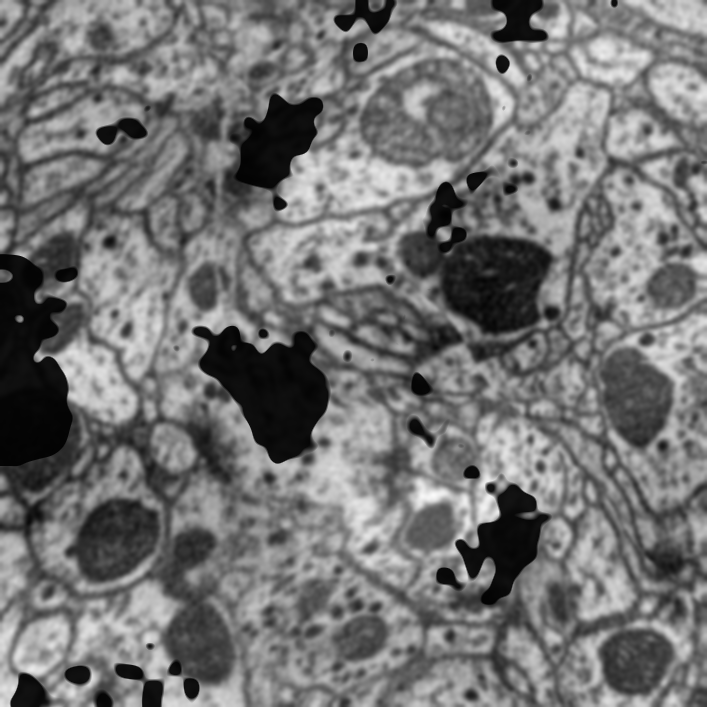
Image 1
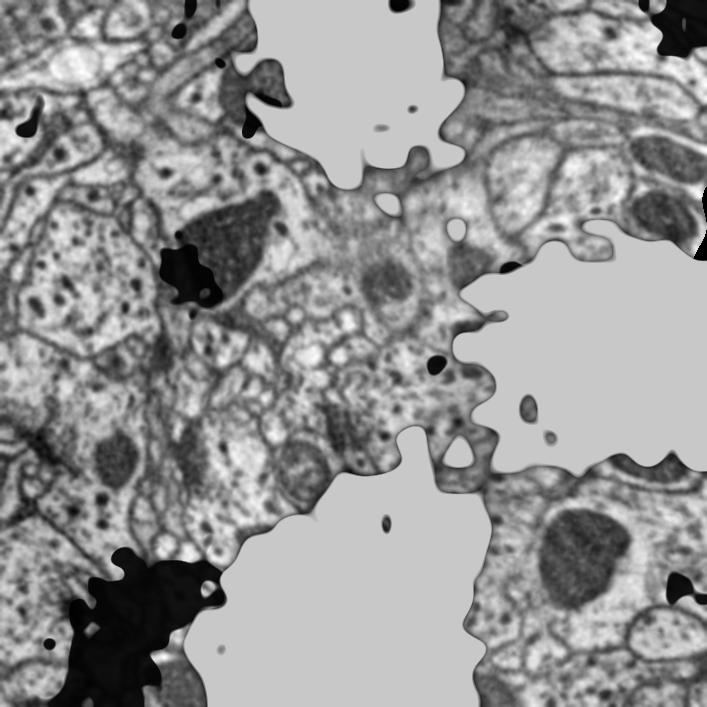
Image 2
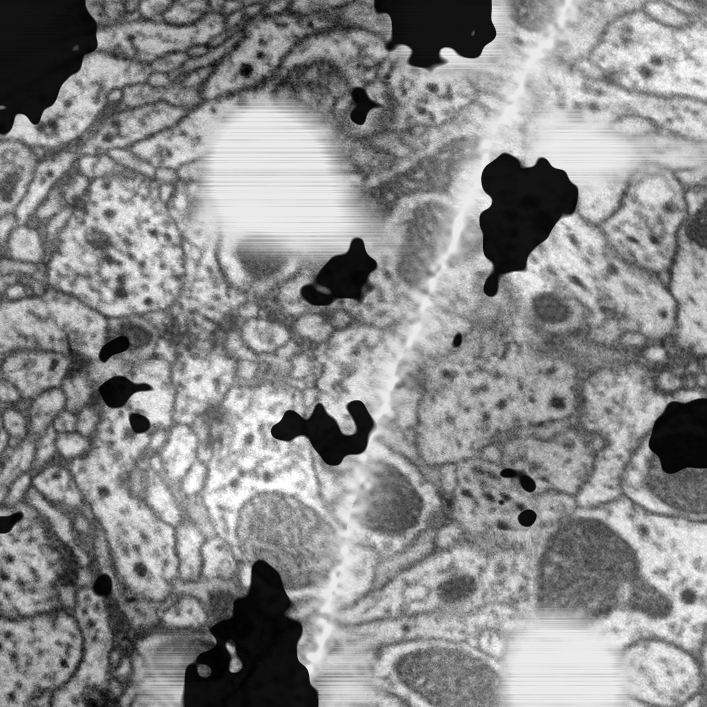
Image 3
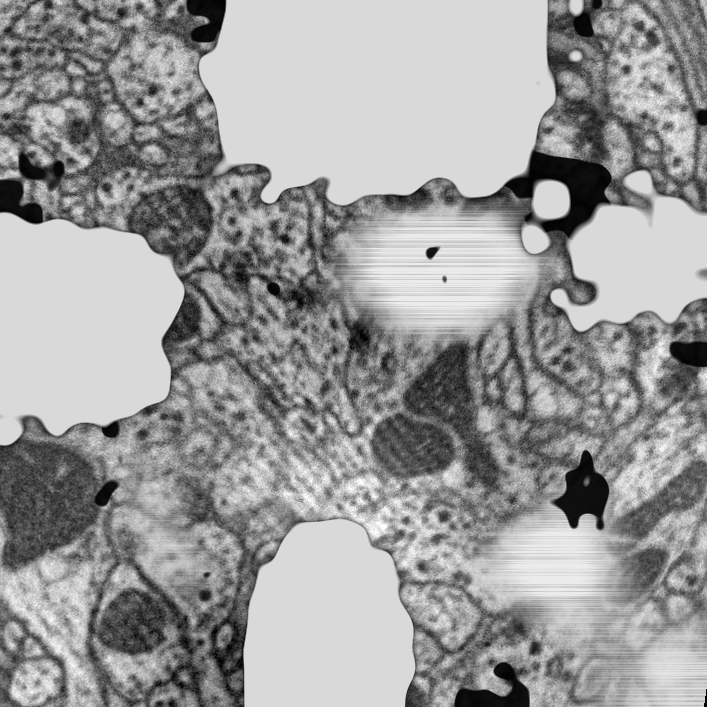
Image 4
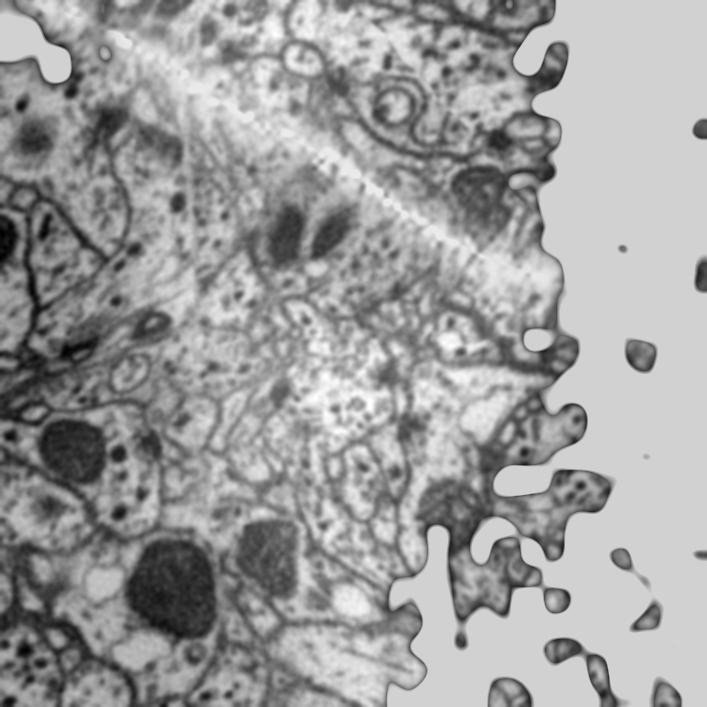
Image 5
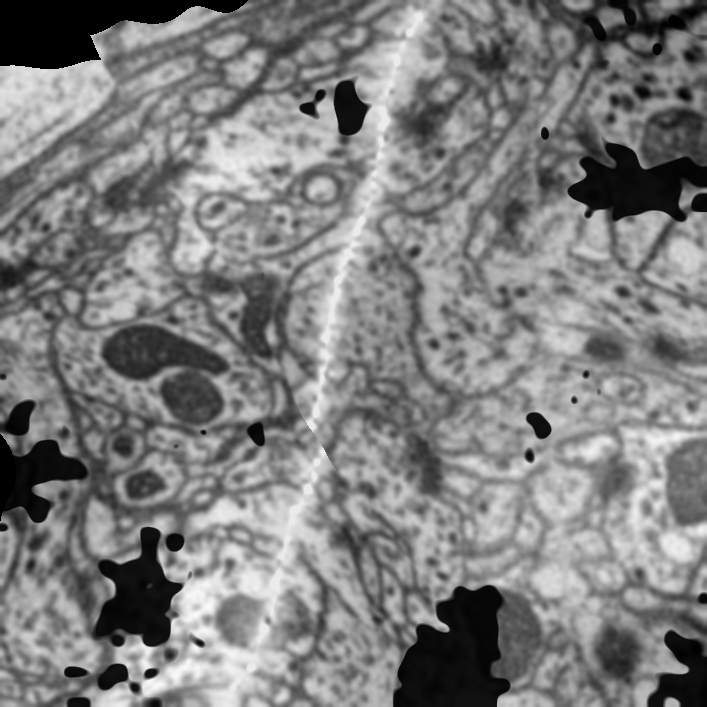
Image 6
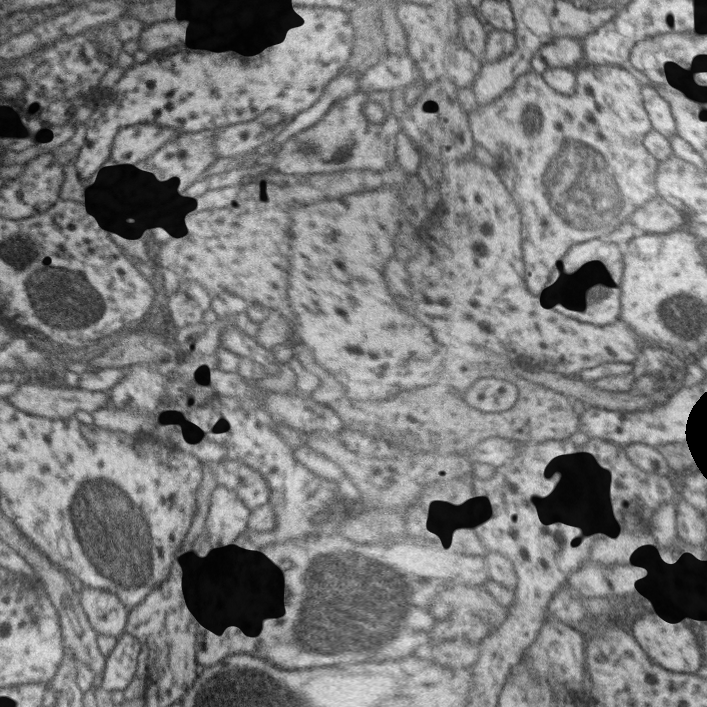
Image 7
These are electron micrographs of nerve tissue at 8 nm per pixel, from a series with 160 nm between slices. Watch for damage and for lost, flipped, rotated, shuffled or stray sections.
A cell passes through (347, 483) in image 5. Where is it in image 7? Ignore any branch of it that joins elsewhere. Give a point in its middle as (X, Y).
(251, 488)

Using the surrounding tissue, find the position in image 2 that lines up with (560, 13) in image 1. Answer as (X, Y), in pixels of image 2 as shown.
(117, 19)

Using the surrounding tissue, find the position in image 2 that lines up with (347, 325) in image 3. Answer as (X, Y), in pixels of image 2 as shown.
(293, 327)

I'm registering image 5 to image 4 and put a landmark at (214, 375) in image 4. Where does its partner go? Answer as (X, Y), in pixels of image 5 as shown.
(293, 443)

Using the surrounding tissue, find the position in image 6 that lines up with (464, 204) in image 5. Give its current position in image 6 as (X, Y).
(274, 295)

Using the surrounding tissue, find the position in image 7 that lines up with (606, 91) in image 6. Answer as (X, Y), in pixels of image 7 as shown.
(518, 115)

